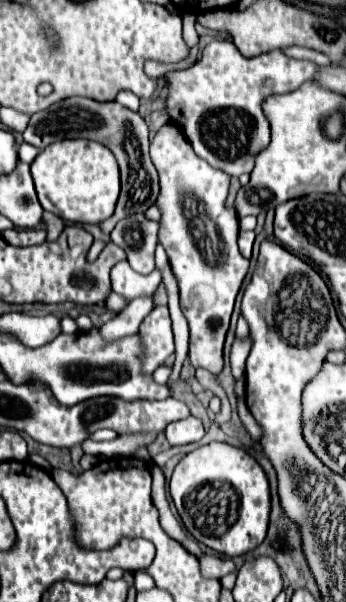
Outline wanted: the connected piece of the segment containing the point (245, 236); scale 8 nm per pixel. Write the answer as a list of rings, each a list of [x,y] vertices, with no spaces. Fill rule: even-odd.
[[[240,232],[238,246],[240,246],[240,252],[244,254],[244,258],[250,258],[252,244],[254,244],[254,232]]]

